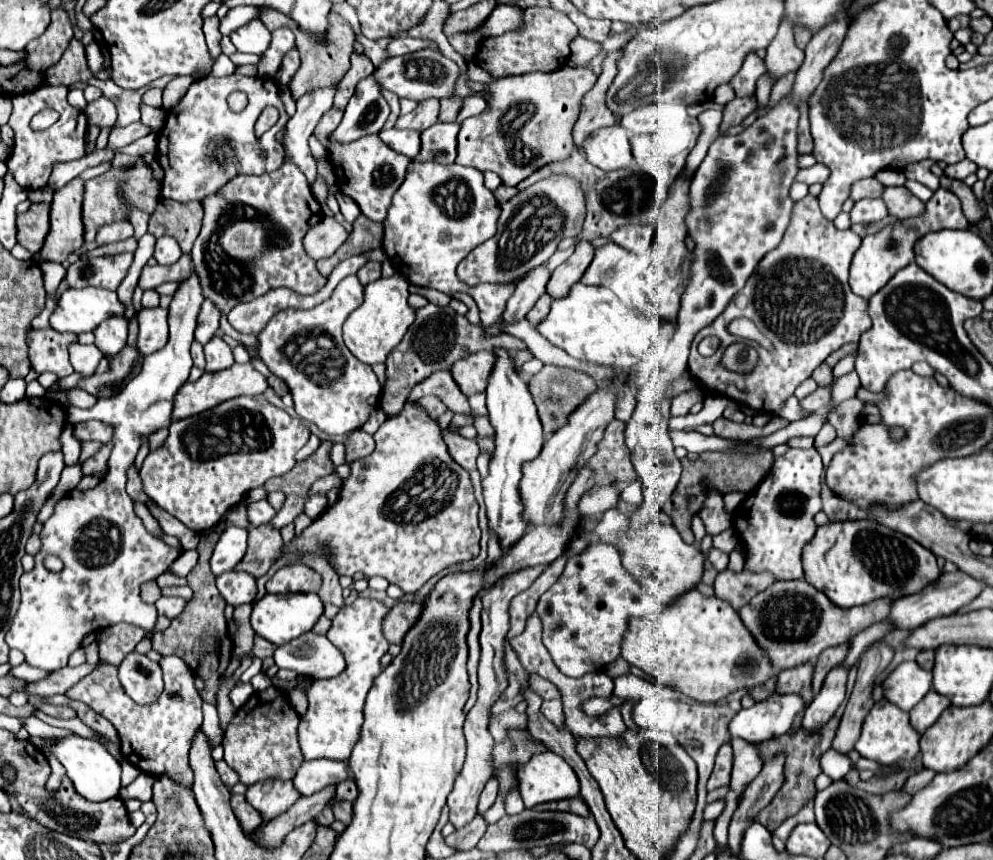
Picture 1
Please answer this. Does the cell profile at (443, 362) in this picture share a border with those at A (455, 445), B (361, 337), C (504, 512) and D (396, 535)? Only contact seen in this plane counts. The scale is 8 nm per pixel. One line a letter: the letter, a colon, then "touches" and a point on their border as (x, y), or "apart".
A: apart
B: touches (402, 337)
C: touches (503, 348)
D: touches (401, 412)

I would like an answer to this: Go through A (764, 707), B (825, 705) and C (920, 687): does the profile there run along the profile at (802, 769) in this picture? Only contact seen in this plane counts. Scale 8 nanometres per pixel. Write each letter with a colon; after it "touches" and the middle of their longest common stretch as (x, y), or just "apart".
A: touches (769, 738)
B: touches (819, 728)
C: apart

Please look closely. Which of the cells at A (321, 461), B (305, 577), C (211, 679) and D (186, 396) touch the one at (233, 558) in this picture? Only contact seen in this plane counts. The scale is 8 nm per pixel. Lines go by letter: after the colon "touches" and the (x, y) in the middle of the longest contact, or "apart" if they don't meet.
A: apart
B: apart
C: touches (213, 552)
D: apart

